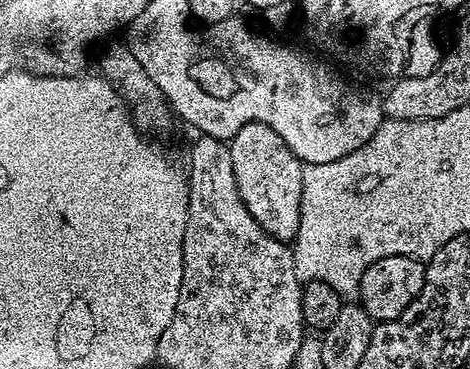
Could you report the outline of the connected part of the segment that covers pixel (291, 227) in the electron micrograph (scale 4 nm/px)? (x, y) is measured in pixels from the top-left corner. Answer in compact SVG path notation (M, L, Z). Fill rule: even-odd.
M250 122L236 132L228 141L232 155L232 175L236 175L236 191L244 199L244 207L252 214L252 219L268 231L278 241L293 242L300 227L300 191L302 190L303 163L292 153L288 144L272 129L260 122Z

